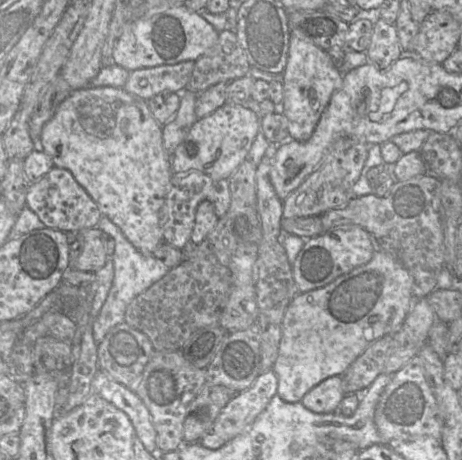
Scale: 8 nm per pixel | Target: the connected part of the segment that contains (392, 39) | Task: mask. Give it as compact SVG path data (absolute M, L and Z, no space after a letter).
M380 18L374 25L371 42L365 53L369 62L379 69L388 68L404 55L395 25Z

